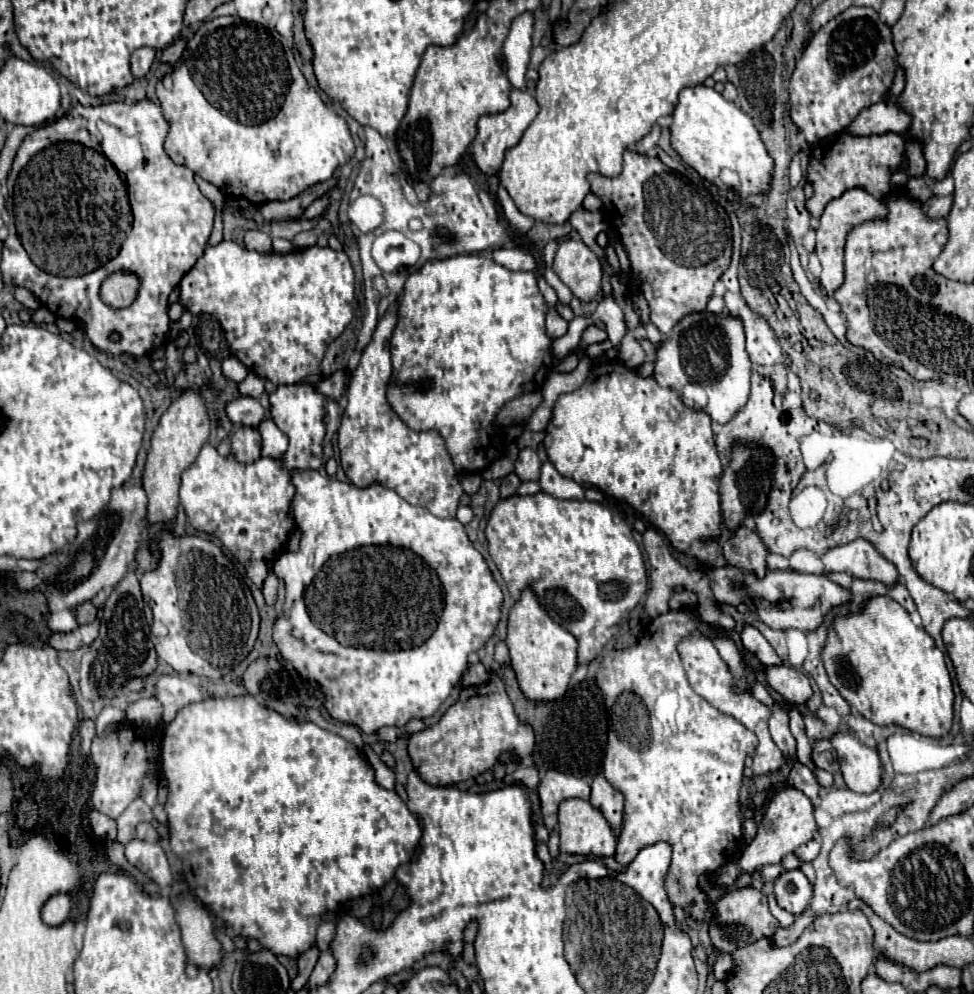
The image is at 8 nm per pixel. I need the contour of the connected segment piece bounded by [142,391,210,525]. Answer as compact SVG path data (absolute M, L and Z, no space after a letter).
M196 391L182 393L162 415L152 435L152 447L148 451L148 459L146 459L146 467L142 475L142 487L148 495L146 525L170 523L176 519L178 491L182 481L180 477L196 461L202 445L208 441L208 435L210 435L210 419L200 393Z

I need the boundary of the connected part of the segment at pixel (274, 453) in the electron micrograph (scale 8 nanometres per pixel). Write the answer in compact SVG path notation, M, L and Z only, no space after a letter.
M264 419L258 425L258 431L262 435L262 455L264 457L278 457L278 453L286 451L286 435L274 425L274 421Z

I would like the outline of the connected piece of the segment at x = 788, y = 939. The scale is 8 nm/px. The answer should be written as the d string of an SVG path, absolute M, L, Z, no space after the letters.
M798 915L796 921L794 921L790 927L780 927L780 929L776 931L776 935L772 937L772 941L774 941L776 945L780 945L780 947L794 943L794 941L800 937L800 933L802 933L814 919L816 919L814 915Z

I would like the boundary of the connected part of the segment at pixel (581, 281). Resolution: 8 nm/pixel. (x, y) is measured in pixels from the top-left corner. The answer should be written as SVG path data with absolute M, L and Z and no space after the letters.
M568 239L558 247L552 269L584 303L592 301L602 289L602 265L580 239Z

